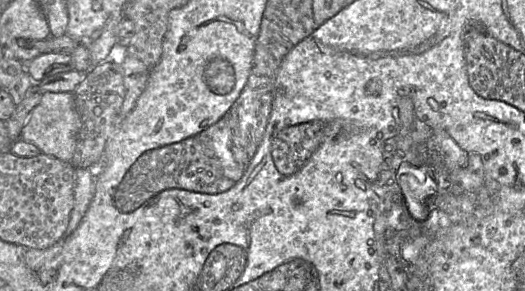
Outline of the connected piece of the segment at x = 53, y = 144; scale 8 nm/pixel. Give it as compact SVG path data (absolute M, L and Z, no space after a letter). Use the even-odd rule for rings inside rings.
M45 92L22 128L20 139L34 144L42 154L70 162L76 149L80 128L81 120L75 106L74 93Z

